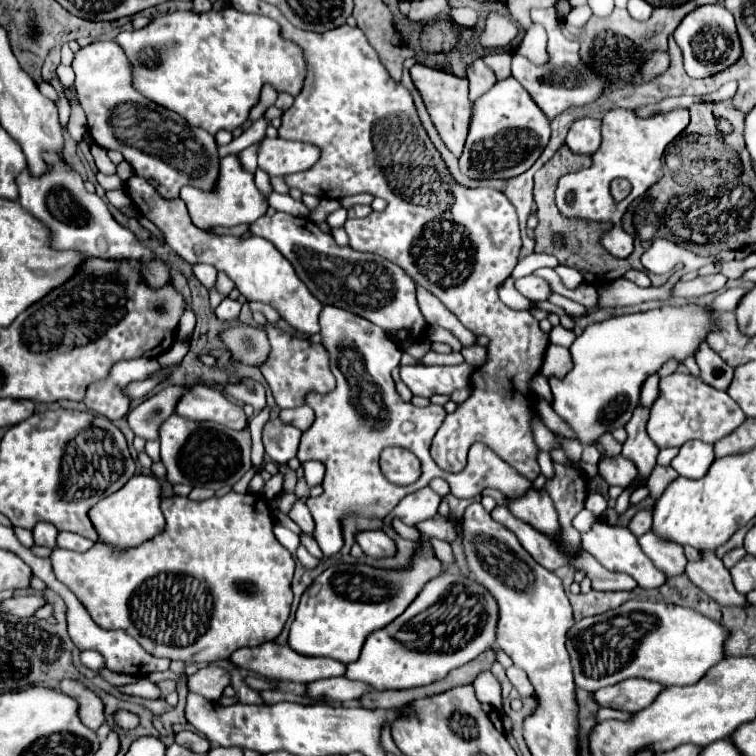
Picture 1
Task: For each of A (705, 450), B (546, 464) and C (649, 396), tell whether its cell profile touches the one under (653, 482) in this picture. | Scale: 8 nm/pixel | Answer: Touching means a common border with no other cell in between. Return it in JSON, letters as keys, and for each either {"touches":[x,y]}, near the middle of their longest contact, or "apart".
{"A":{"touches":[675,470]},"B":"apart","C":"apart"}

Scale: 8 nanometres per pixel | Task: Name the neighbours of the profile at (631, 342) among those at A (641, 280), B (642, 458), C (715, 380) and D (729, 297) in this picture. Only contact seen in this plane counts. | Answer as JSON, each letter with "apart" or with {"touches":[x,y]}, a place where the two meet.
{"A":"apart","B":{"touches":[631,416]},"C":{"touches":[698,349]},"D":{"touches":[712,309]}}

